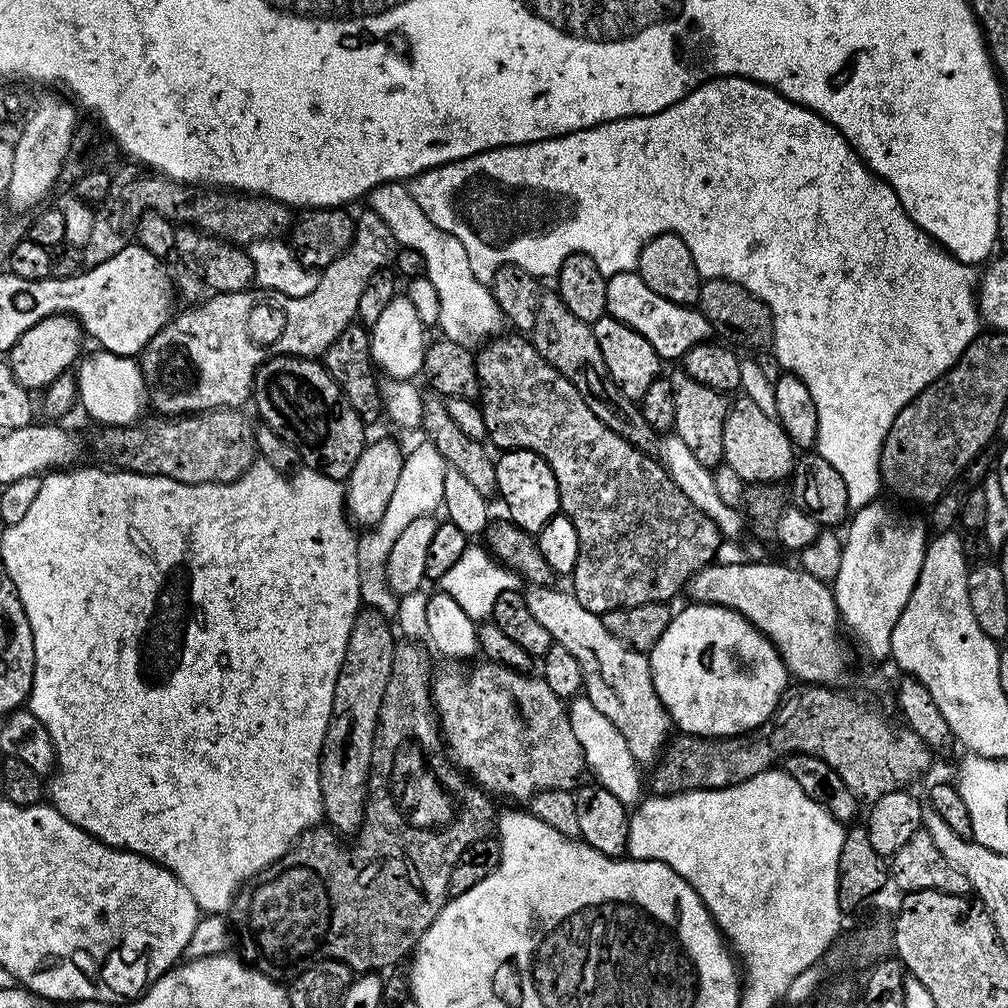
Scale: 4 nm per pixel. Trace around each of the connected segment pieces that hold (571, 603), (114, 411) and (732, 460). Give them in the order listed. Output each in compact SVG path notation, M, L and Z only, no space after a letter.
M532 586L527 590L530 614L550 630L555 643L566 646L566 650L578 658L586 677L588 700L594 702L595 708L606 714L614 726L618 726L618 734L626 738L626 746L630 746L630 754L634 754L637 765L655 765L674 725L658 698L658 690L654 690L648 656L618 642L618 638L606 630L603 619L578 603L571 591L555 592L557 589L552 586Z
M95 351L85 355L74 372L79 407L84 407L89 418L97 420L100 426L136 423L145 411L144 404L146 408L146 385L139 363L131 356Z
M741 395L736 399L731 401L722 430L724 463L744 480L745 485L787 481L798 459L792 439L786 430L782 430L775 416L765 414L756 403L750 402L748 396Z

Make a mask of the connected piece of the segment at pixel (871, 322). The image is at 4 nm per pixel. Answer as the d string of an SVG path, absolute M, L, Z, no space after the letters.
M741 76L709 78L658 114L627 116L533 144L507 144L504 148L491 148L470 158L431 168L429 172L412 177L410 191L414 202L422 206L426 218L430 218L438 230L446 230L446 234L462 242L470 258L470 270L474 270L474 278L485 282L492 281L496 271L504 264L522 266L522 270L537 278L552 278L559 273L566 258L579 252L594 258L594 262L598 262L598 270L602 270L604 276L616 276L619 272L637 271L640 252L646 242L656 236L672 232L683 238L694 258L694 266L698 266L704 280L732 280L768 305L774 322L771 347L781 369L798 377L806 390L810 390L810 398L814 398L814 406L818 410L815 451L826 458L826 462L830 462L838 474L842 474L842 482L846 482L848 506L852 510L865 508L882 492L880 451L896 415L923 388L930 386L930 382L943 378L958 362L966 346L970 346L972 340L982 332L977 269L973 265L963 264L961 260L955 260L931 236L920 231L920 227L906 214L902 202L898 202L898 194L894 194L894 190L881 176L875 176L868 169L868 165L830 121L788 100L776 89Z

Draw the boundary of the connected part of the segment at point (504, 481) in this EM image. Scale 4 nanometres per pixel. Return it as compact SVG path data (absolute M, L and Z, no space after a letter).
M509 448L501 451L495 457L495 462L496 490L499 499L504 499L504 504L508 507L507 519L523 532L539 534L546 526L546 522L550 522L550 518L554 518L560 512L560 495L558 494L558 482L554 478L554 470L550 470L550 466L541 456L525 448Z

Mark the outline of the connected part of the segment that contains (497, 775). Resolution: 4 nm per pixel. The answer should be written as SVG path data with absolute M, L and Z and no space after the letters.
M480 662L477 668L469 670L468 676L466 673L459 672L459 670L456 669L459 667L450 667L454 668L444 668L441 672L439 669L439 671L433 675L432 703L438 717L438 727L442 733L443 743L446 745L446 748L448 744L449 750L452 751L452 760L457 764L455 767L459 769L465 777L470 778L471 783L479 786L483 791L491 794L493 797L509 796L512 800L524 800L524 802L531 801L532 796L542 790L572 790L581 783L580 775L585 775L586 772L584 751L582 750L582 746L578 746L578 738L575 736L574 730L570 726L570 718L568 717L568 709L565 701L561 700L558 694L554 694L554 690L550 690L550 686L546 686L546 682L543 678L536 674L516 672L513 668L507 668L501 664L491 662Z

